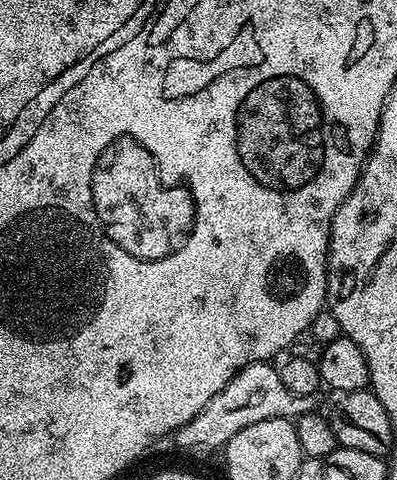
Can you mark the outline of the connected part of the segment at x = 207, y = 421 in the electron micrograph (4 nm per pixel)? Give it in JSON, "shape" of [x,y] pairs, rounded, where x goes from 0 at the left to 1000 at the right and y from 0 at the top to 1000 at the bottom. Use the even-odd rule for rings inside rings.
{"shape":[[[675,752],[635,756],[594,775],[592,785],[476,881],[438,900],[446,927],[474,940],[489,938],[491,931],[504,940],[534,940],[542,931],[547,938],[562,933],[564,925],[579,919],[579,910],[589,910],[589,902],[610,902],[620,885],[683,873],[743,877],[756,867],[798,854],[796,823],[730,819],[730,810],[710,802],[703,771],[685,763]]]}

